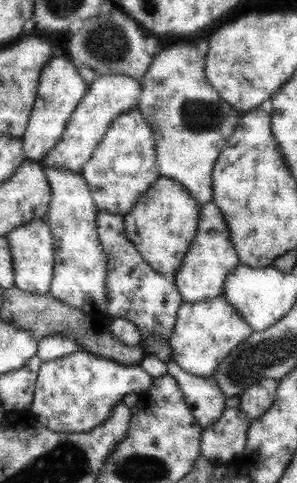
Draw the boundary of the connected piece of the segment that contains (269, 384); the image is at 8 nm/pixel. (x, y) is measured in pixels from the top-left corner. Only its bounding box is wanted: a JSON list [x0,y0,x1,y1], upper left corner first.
[239,378,278,420]

